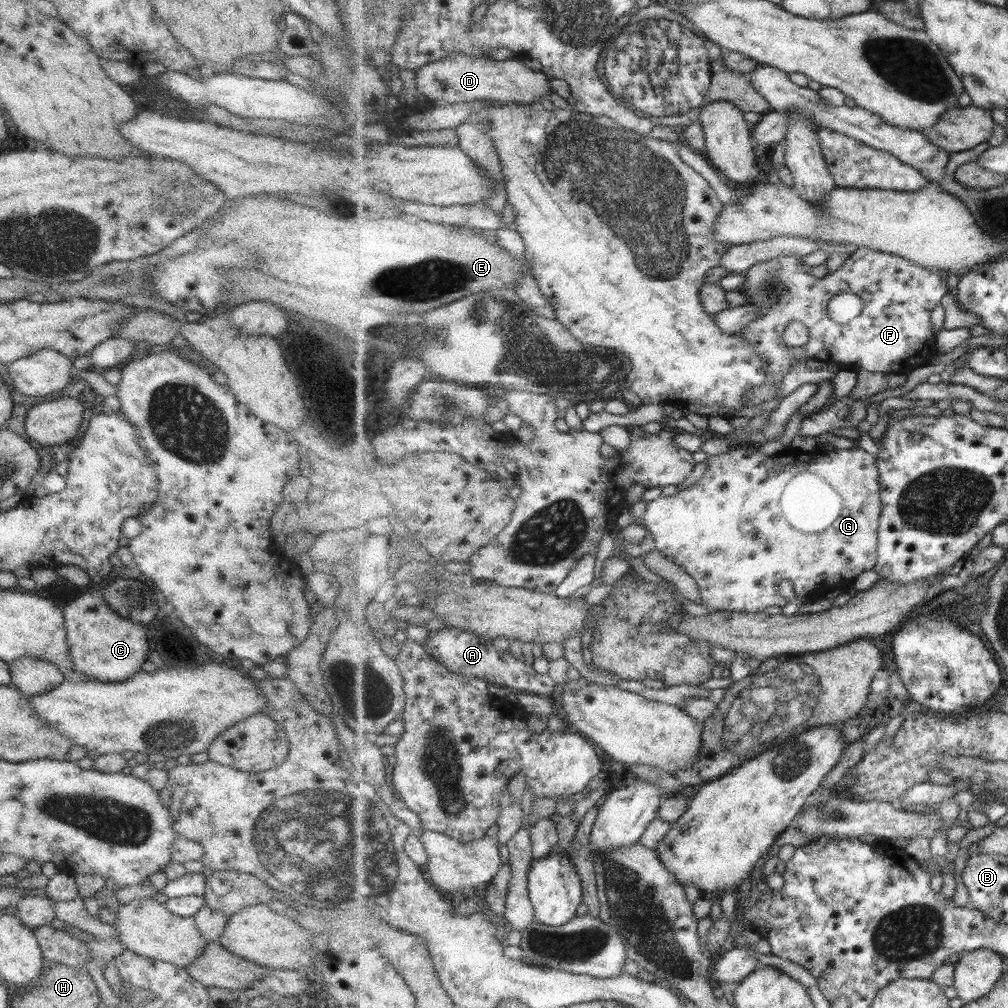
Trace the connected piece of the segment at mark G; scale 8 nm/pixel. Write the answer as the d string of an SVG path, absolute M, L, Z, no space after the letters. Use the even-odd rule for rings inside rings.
M741 447L731 453L708 456L706 461L707 469L703 474L703 477L692 486L689 486L685 490L677 491L675 495L671 496L659 496L656 499L647 503L646 511L644 513L643 522L645 528L649 531L649 534L653 537L655 542L655 548L663 556L669 558L669 560L677 563L683 569L685 569L697 582L703 595L702 606L710 609L715 608L715 611L737 611L737 612L761 612L765 610L767 606L785 606L787 604L787 598L784 598L779 594L779 584L783 580L789 580L797 598L803 600L807 594L811 594L813 590L820 589L827 593L830 590L837 588L850 587L850 584L863 572L875 568L878 563L878 546L879 546L879 530L880 520L882 519L882 491L880 484L879 466L877 465L876 456L865 452L859 448L851 450L833 450L827 452L827 454L807 454L807 460L805 460L805 454L801 454L801 458L793 458L795 466L799 464L799 468L803 466L803 470L795 470L795 478L789 476L789 468L791 468L791 458L789 456L774 455L764 456L759 452L758 448L754 447Z

